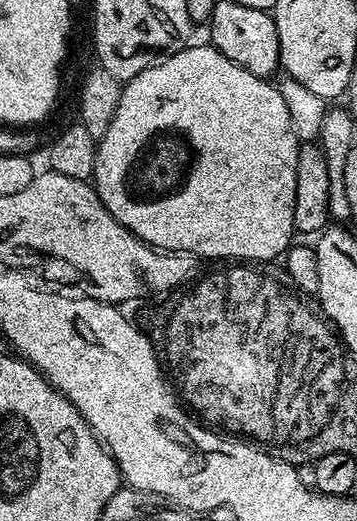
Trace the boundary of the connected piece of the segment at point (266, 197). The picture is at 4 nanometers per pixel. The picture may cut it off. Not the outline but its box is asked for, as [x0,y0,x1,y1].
[91,43,299,262]

